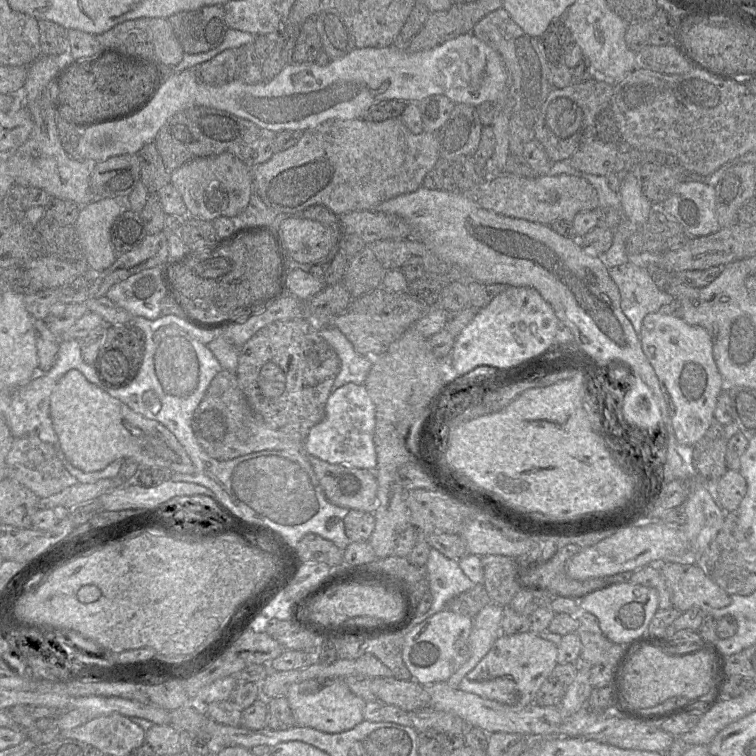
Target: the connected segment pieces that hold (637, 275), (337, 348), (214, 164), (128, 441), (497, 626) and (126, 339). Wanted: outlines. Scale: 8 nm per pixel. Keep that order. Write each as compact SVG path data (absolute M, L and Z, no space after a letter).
M628 261L609 269L609 275L617 285L621 297L621 309L630 320L637 335L642 321L649 313L659 311L674 297L658 288L646 268Z
M326 325L321 328L320 335L340 359L340 370L331 387L331 393L347 383L364 384L373 364L373 357L356 352L352 343L334 326Z
M230 153L198 157L171 173L170 183L179 192L187 215L212 222L218 217L236 219L249 204L253 192L252 168Z
M71 369L59 380L50 397L50 414L64 457L84 472L103 470L115 460L131 459L140 467L193 474L195 466L174 434L163 424L130 409L104 389Z
M489 603L473 618L442 610L415 626L405 635L402 649L402 660L412 679L421 685L446 681L451 688L458 688L463 677L479 663L501 635L502 612L503 606L497 603Z
M109 326L95 361L99 377L113 388L130 384L137 376L145 354L145 335L136 326Z

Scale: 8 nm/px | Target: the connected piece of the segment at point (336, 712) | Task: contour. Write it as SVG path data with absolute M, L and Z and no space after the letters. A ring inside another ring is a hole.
M310 679L292 684L286 698L296 722L295 726L336 734L351 730L364 720L366 701L352 693L342 679Z

